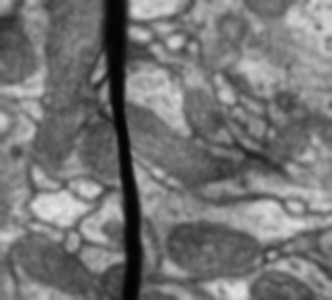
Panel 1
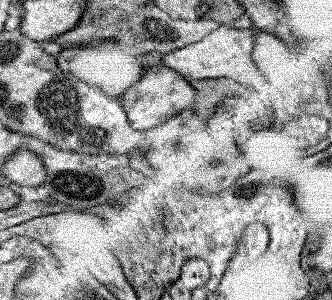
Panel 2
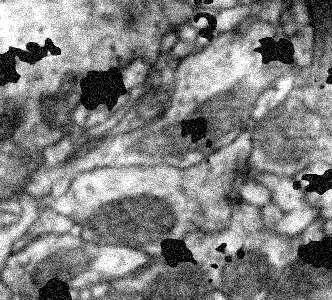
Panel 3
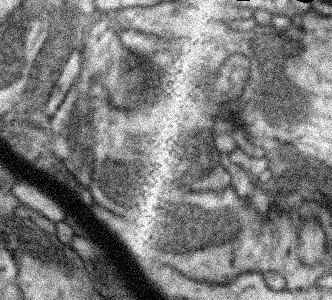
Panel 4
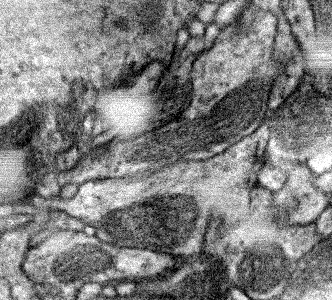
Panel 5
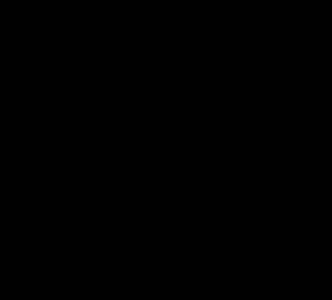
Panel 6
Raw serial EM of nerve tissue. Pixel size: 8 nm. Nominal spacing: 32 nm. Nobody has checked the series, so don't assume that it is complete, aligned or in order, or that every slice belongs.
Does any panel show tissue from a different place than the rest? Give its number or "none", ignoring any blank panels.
2

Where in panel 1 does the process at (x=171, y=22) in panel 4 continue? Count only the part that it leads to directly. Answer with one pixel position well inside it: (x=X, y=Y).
(x=138, y=3)

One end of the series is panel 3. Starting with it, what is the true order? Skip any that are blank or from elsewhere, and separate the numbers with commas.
3, 5, 1, 4

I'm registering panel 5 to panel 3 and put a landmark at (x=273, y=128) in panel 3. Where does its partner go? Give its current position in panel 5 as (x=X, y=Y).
(x=288, y=115)

